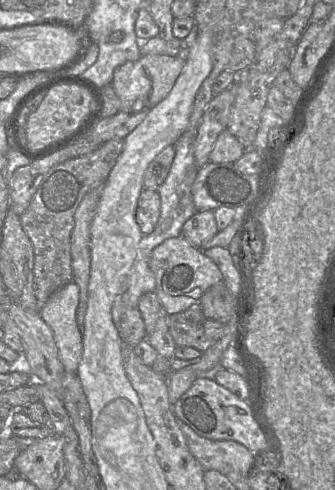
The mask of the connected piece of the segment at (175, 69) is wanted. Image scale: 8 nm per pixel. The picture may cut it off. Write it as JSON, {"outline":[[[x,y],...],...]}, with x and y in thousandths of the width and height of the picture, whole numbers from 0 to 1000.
{"outline":[[[421,112],[409,124],[388,124],[349,137],[334,176],[358,204],[358,224],[385,231],[451,222],[481,208],[516,180],[552,131],[552,112]]]}

